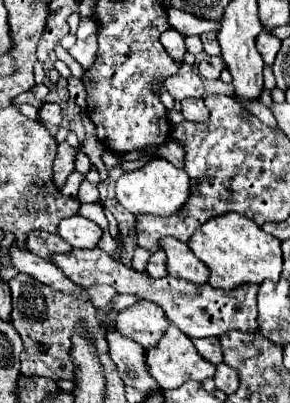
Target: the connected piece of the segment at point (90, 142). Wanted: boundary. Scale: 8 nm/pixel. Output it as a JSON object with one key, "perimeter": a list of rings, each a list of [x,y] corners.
{"perimeter":[[[85,137],[85,141],[81,143],[81,149],[87,153],[87,157],[91,159],[91,163],[95,165],[95,169],[99,171],[99,177],[101,177],[101,183],[107,179],[107,167],[103,165],[101,161],[101,155],[105,151],[103,143],[97,139],[97,137]]]}

